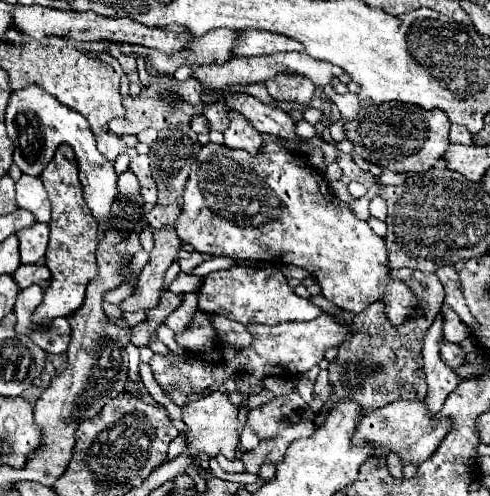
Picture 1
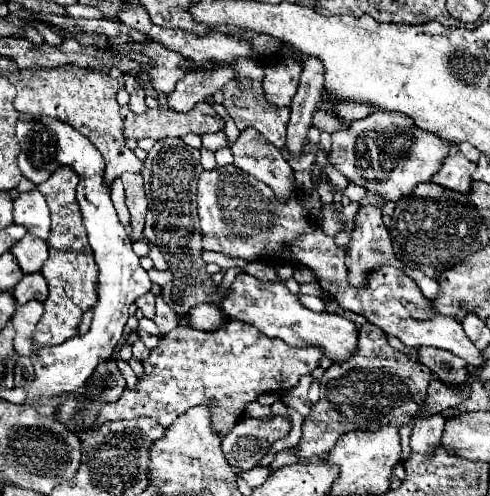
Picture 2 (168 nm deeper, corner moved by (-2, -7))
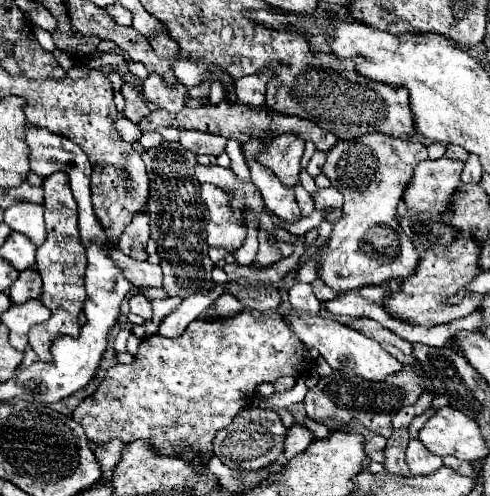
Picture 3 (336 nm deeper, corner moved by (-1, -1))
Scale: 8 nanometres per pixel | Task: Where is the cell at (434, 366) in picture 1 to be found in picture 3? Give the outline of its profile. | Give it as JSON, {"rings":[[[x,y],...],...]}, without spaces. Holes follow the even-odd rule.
{"rings":[[[414,439],[414,441],[410,441],[408,451],[406,451],[406,463],[408,463],[410,473],[416,477],[416,475],[426,475],[426,473],[438,471],[442,467],[442,457],[432,455],[430,451],[426,451],[422,447],[422,443],[418,439]]]}

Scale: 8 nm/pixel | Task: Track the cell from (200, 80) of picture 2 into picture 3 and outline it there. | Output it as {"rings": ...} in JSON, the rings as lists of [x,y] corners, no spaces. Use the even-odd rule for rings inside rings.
{"rings":[[[150,73],[142,81],[142,97],[156,107],[162,107],[170,113],[178,113],[184,109],[184,99],[188,97],[188,89],[182,83],[176,83],[174,87],[168,87],[160,75]]]}

